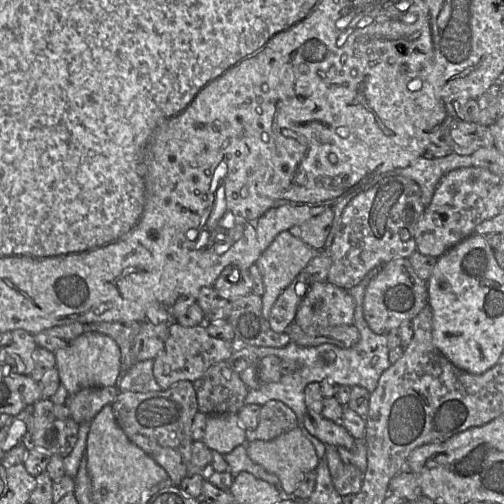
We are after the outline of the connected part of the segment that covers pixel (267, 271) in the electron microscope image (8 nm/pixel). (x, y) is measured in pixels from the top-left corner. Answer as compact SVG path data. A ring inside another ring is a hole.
M290 231L279 233L256 261L264 283L262 315L268 320L275 301L294 278L302 272L318 250Z

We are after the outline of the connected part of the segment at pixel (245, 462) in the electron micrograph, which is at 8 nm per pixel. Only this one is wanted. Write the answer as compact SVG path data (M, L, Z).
M242 444L234 448L231 452L224 455L224 459L228 464L228 471L233 475L237 475L242 471L249 472L256 478L265 480L273 484L280 493L280 499L296 498L293 494L286 494L278 477L266 471L262 466L254 463L247 454L247 445Z

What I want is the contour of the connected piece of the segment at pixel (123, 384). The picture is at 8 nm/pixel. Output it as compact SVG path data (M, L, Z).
M154 359L136 362L126 372L122 370L119 375L119 382L116 386L120 392L156 392L161 391L161 387L153 375Z

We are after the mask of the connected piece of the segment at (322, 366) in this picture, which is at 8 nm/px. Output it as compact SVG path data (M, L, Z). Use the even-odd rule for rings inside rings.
M372 271L356 286L348 289L348 293L355 302L353 325L358 329L359 341L350 348L340 348L333 344L324 343L318 346L303 347L294 342L289 342L283 348L259 347L258 359L268 355L275 355L283 360L293 360L297 363L297 369L288 375L283 375L279 381L273 383L261 383L257 389L249 389L245 398L245 405L264 405L268 401L278 400L287 405L296 415L298 425L303 425L304 415L307 411L305 405L305 387L312 382L333 381L336 384L346 386L361 386L372 393L377 387L382 373L387 370L389 362L389 348L387 346L387 335L376 334L368 326L363 314L363 301L365 290L369 282L378 274Z

